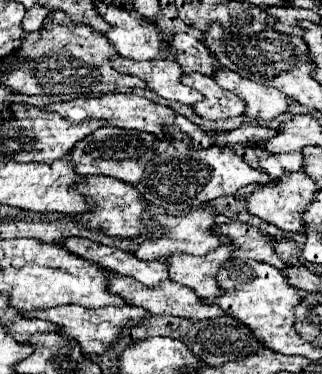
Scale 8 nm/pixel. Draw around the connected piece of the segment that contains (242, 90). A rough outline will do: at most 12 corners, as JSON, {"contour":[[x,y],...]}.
{"contour":[[220,68],[214,78],[246,102],[248,118],[288,112],[284,92]]}

